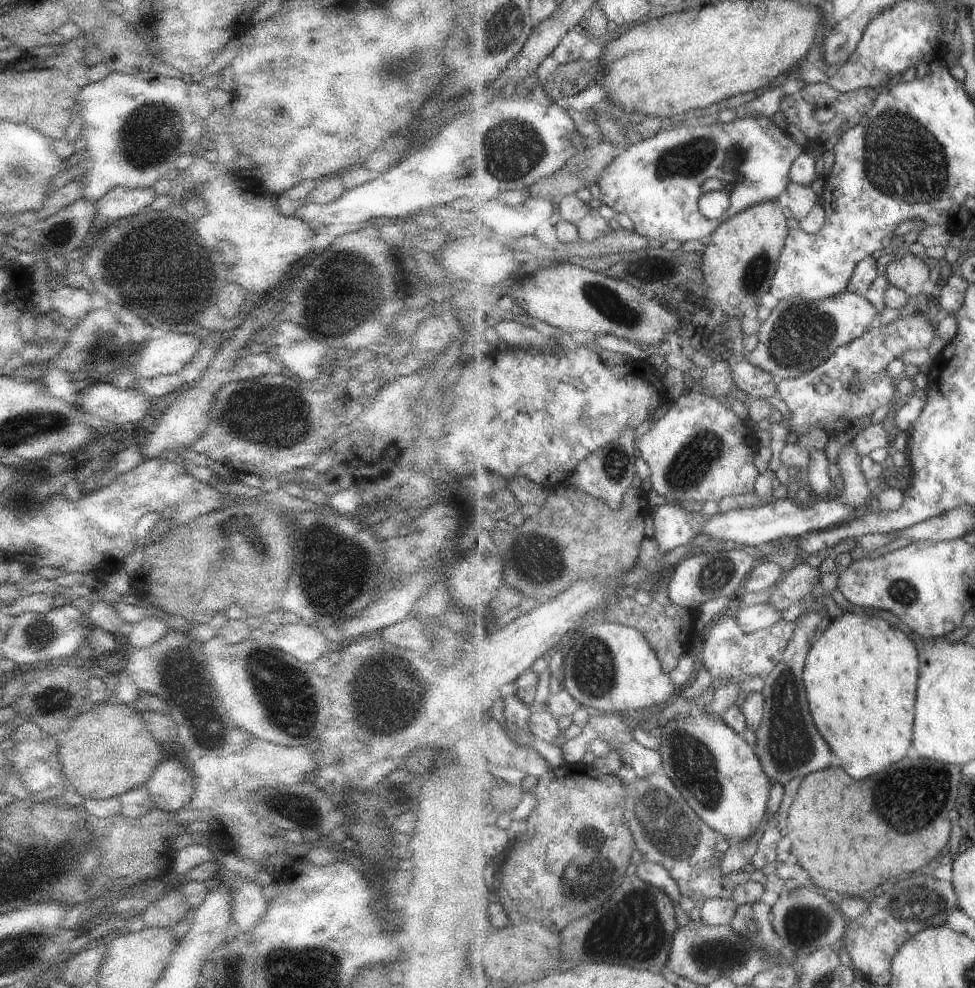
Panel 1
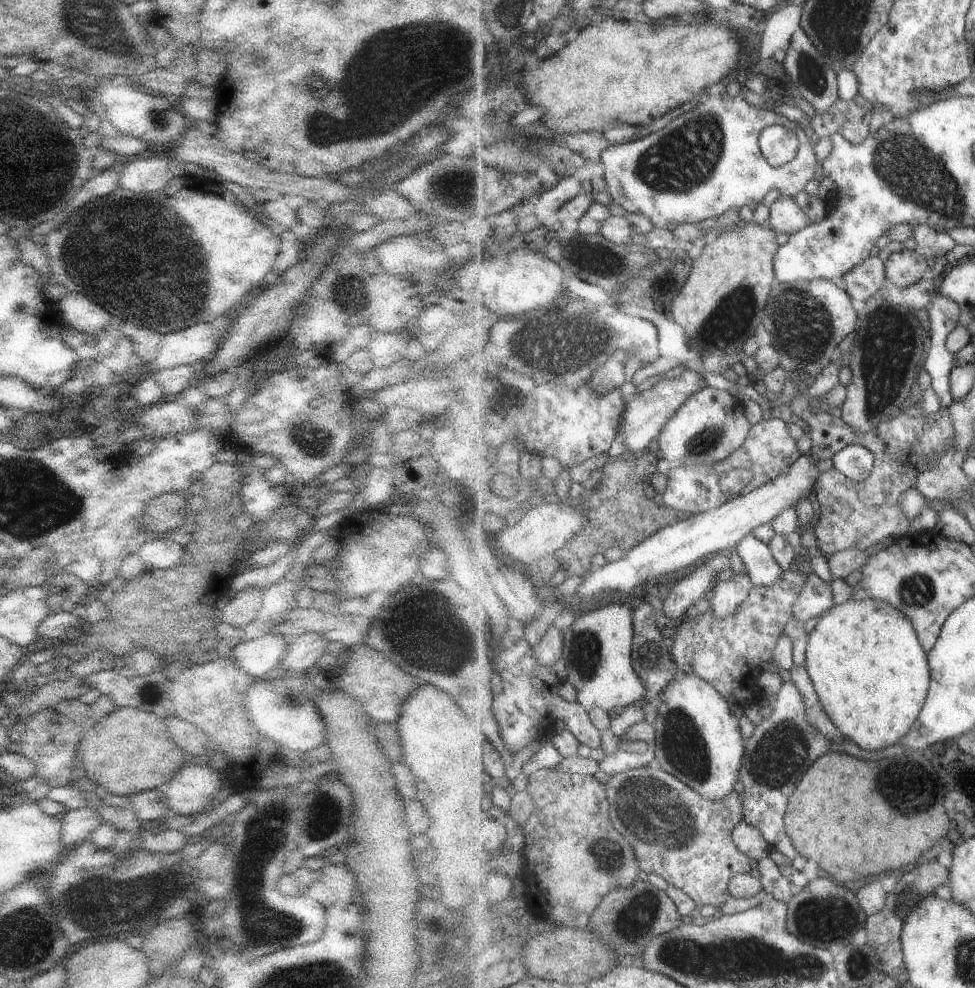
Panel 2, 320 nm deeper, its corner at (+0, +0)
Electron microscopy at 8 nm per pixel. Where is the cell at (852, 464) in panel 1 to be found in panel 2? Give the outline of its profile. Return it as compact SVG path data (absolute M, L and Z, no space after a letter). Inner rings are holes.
M881 295L864 302L854 332L849 364L852 379L845 386L846 399L841 407L841 418L855 430L866 433L910 403L907 398L919 378L919 364L925 356L923 344L927 334L914 310Z

